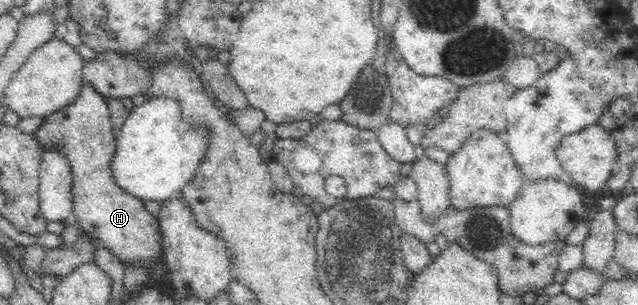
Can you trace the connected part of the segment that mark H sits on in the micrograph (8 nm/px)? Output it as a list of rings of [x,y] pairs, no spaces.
[[[85,83],[79,96],[71,104],[44,117],[44,122],[33,133],[44,149],[63,152],[69,160],[73,175],[73,210],[82,230],[108,248],[121,262],[142,264],[150,270],[149,278],[163,278],[168,274],[164,261],[162,236],[158,220],[145,209],[143,199],[125,192],[117,185],[111,173],[111,160],[116,150],[116,132],[112,128],[106,97]]]

